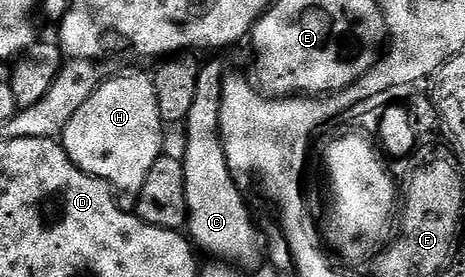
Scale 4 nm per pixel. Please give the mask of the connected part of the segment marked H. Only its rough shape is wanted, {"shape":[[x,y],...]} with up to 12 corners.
{"shape":[[109,76],[62,134],[135,210],[162,156],[153,78]]}

